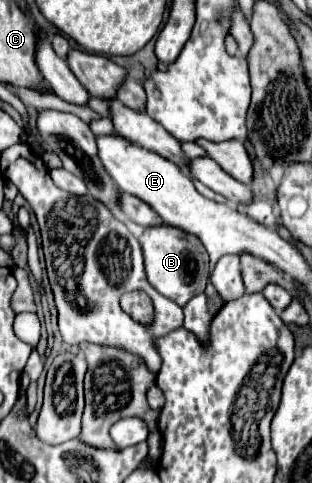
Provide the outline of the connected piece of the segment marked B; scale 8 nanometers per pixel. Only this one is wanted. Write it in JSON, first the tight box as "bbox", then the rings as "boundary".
{"bbox":[139,226,209,306],"boundary":[[[155,226],[147,228],[139,242],[145,256],[147,278],[157,292],[161,292],[179,306],[185,306],[193,296],[203,292],[209,278],[209,256],[207,252],[203,252],[203,244],[199,244],[195,236],[179,228]]]}

